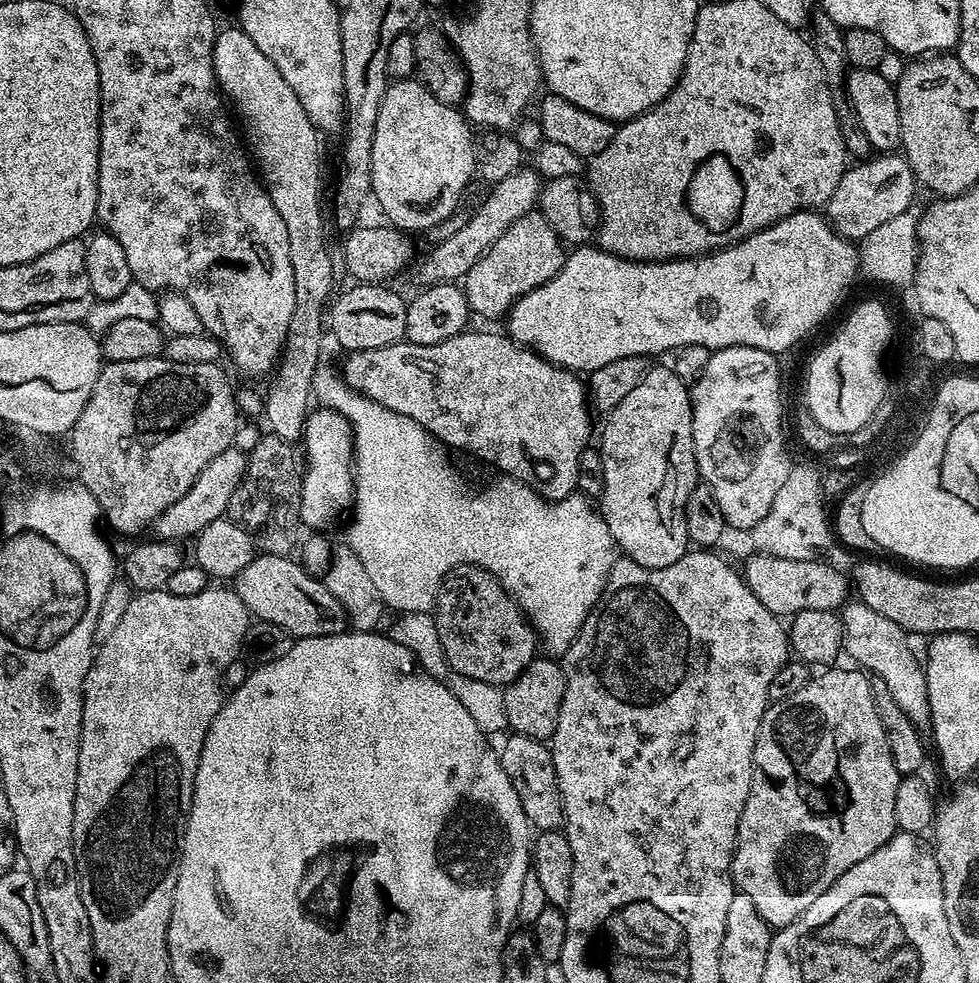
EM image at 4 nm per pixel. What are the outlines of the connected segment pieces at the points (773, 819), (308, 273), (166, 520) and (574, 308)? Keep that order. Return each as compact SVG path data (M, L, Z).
M832 666L821 671L824 672L821 676L813 675L806 682L806 686L802 686L802 690L796 691L792 697L769 703L764 710L754 746L750 794L746 798L742 818L738 822L736 849L732 859L732 879L737 889L744 892L746 898L750 898L750 902L754 902L758 914L762 914L764 921L776 930L786 927L802 914L806 914L806 910L810 910L811 904L818 899L818 894L822 894L839 876L846 874L850 866L858 866L862 858L870 858L874 850L881 848L898 831L894 818L894 798L898 798L898 786L902 777L894 766L888 735L882 726L882 718L878 718L878 710L874 706L871 679L855 667L852 667L853 669L840 667Z
M239 26L221 29L214 44L214 68L217 87L221 93L234 105L240 117L247 145L255 160L257 169L262 175L263 183L268 189L268 196L274 203L274 208L282 216L286 225L290 245L290 264L294 273L295 308L290 318L290 327L284 349L281 352L277 366L269 379L269 386L264 393L262 416L265 416L273 435L288 443L295 443L303 437L304 424L312 404L313 376L320 367L323 355L323 341L326 328L326 307L331 297L334 284L334 262L326 244L326 216L322 214L320 202L320 142L319 131L310 122L309 115L302 109L301 100L294 90L287 85L285 78L279 73L274 62L263 54L262 50L251 41Z
M233 446L222 450L222 454L218 454L218 458L214 458L214 462L210 462L206 470L198 474L198 478L194 478L194 486L190 486L190 490L186 490L186 494L182 494L174 506L166 506L166 510L162 510L154 525L155 535L162 540L184 542L187 536L188 539L195 538L207 524L221 519L227 513L230 498L240 484L247 465L245 449Z
M816 210L795 212L782 218L777 224L770 225L769 228L750 234L745 240L739 240L737 244L727 244L724 248L717 248L715 252L706 252L703 256L685 256L679 260L627 260L610 254L599 246L580 246L565 255L564 264L558 270L558 274L550 278L550 282L530 290L530 294L526 294L512 306L506 317L508 323L506 332L516 343L537 352L543 360L549 360L560 368L569 368L577 374L591 374L594 370L598 370L598 366L618 362L618 358L631 356L653 358L652 356L660 356L663 352L672 354L682 346L706 346L713 350L730 346L750 346L773 354L781 354L780 352L786 351L787 348L794 347L799 340L806 339L835 310L840 295L851 286L852 279L858 276L859 267L857 245L847 240L845 236L839 236L827 219Z

